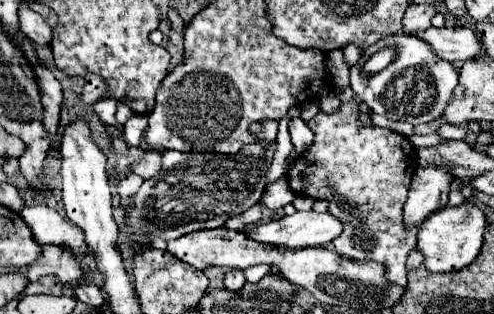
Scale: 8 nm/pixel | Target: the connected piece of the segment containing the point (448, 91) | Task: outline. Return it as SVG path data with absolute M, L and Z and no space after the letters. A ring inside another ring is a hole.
M405 31L379 39L375 45L371 45L367 51L363 51L359 63L351 67L351 89L355 91L357 99L361 99L377 115L385 115L393 121L409 121L411 125L429 123L433 119L439 119L443 115L445 107L449 105L457 83L459 83L459 75L457 75L455 67L449 61L439 59L427 41L423 41L415 35L409 35ZM387 45L397 49L395 61L391 65L387 65L383 71L375 73L375 75L367 75L367 83L365 83L365 73L363 73L365 61Z

